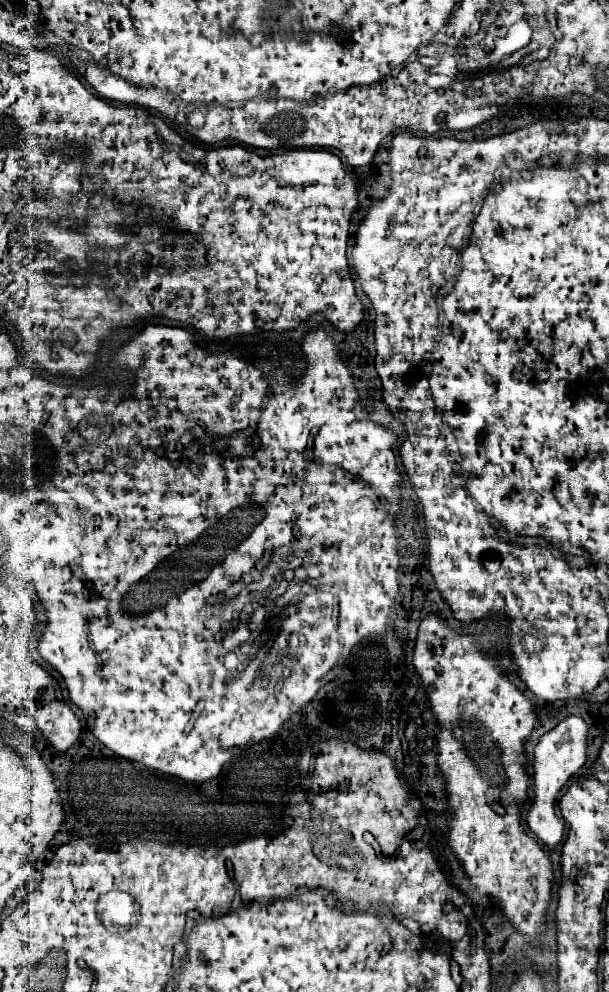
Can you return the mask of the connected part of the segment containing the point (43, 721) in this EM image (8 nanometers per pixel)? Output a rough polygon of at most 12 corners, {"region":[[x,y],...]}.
{"region":[[62,701],[32,713],[54,749],[66,751],[80,735],[80,721]]}

